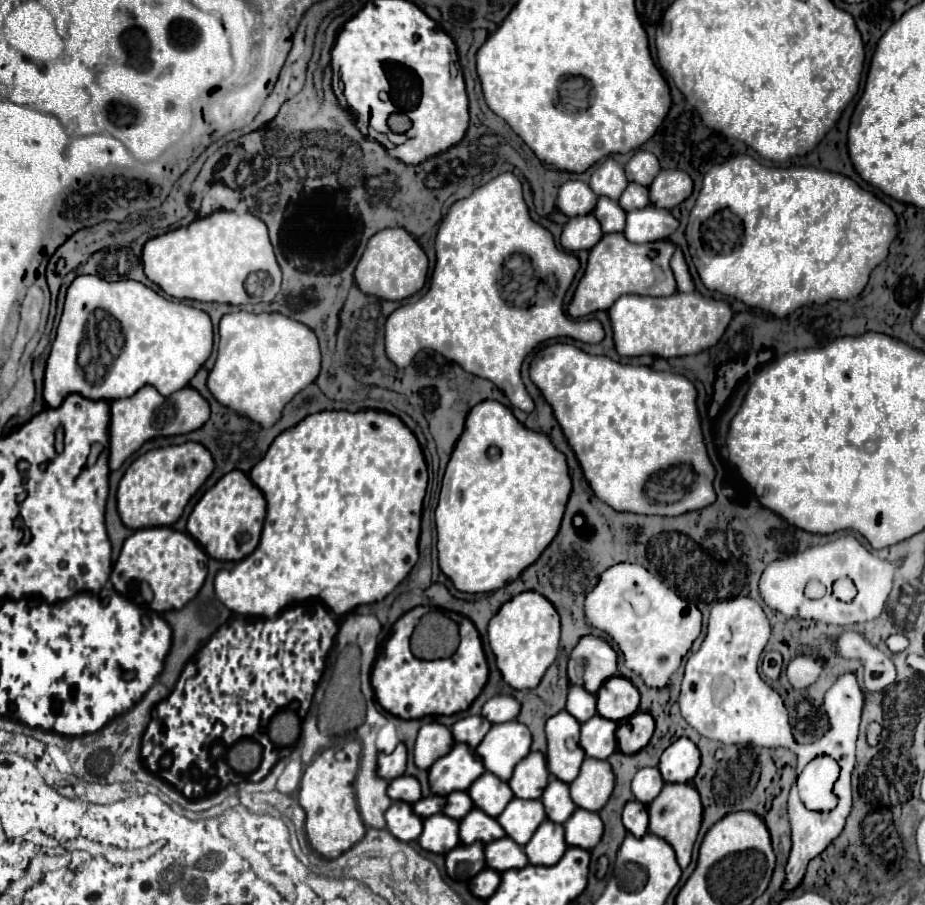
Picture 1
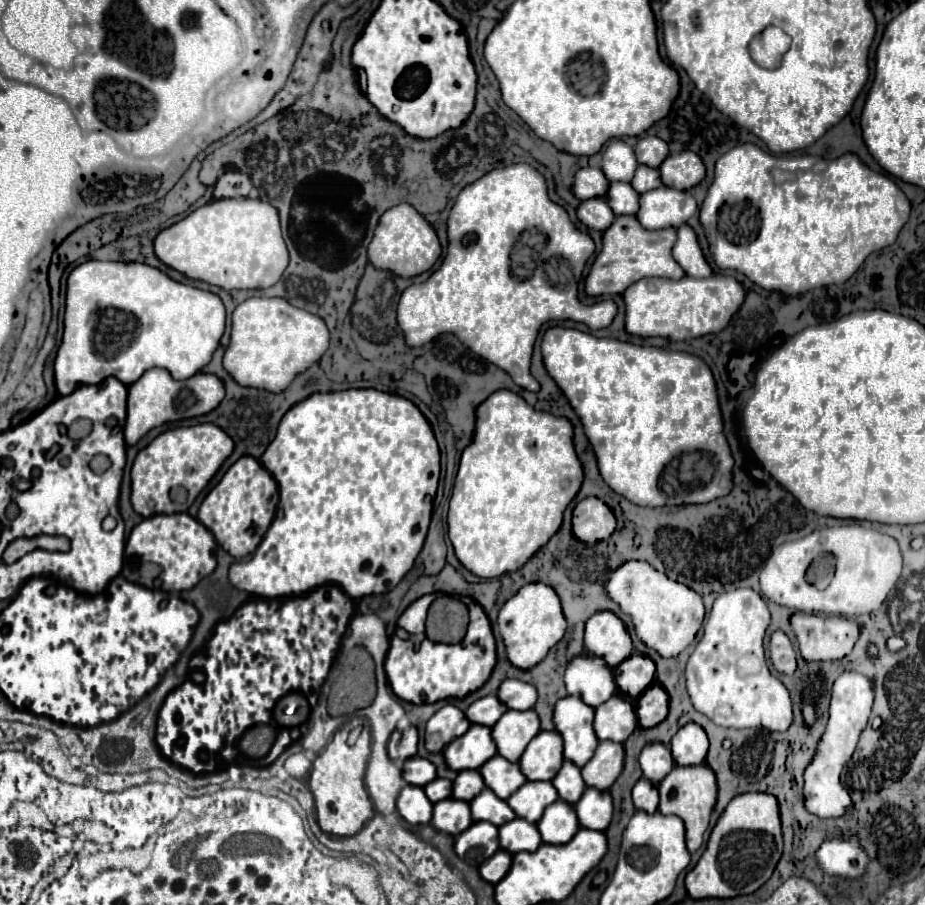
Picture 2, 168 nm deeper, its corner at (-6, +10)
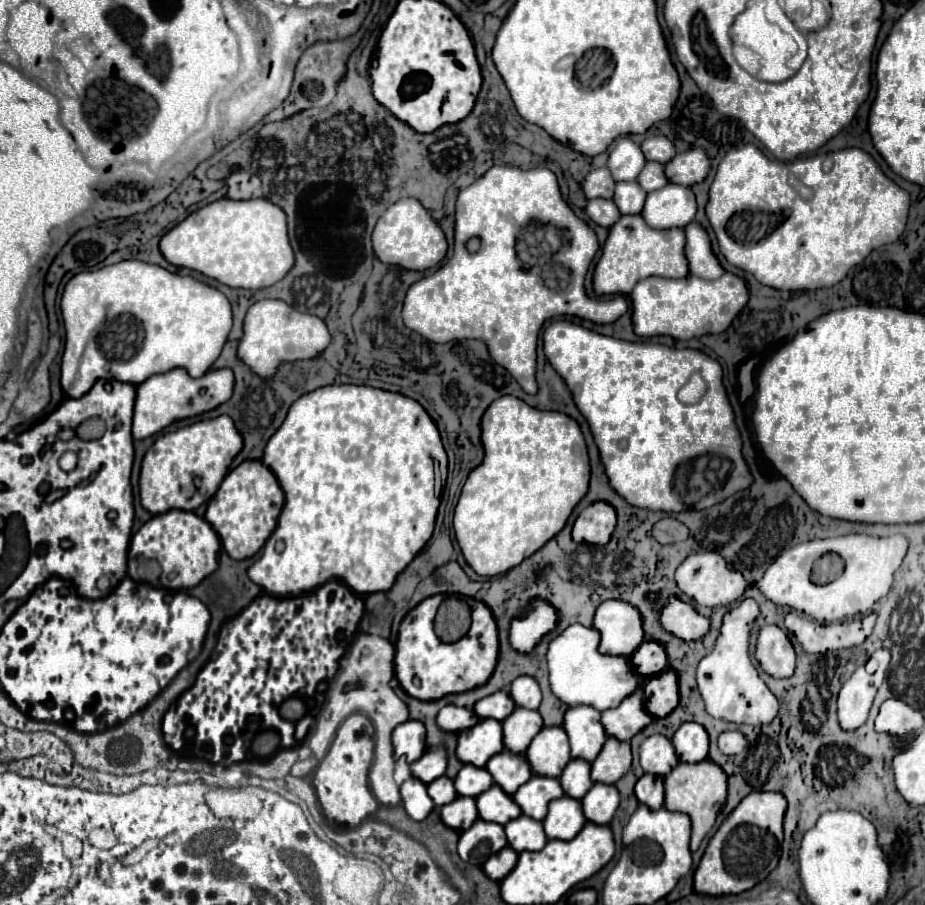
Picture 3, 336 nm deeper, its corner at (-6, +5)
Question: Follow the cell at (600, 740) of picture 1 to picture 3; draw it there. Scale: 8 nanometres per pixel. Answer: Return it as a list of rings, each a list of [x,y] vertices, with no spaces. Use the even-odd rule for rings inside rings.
[[[637,690],[629,694],[617,708],[601,712],[601,724],[607,736],[613,736],[621,742],[629,742],[639,730],[643,730],[653,718],[643,712],[643,692]]]

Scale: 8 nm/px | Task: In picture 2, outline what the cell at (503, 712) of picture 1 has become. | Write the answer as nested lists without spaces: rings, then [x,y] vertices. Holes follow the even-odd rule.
[[[505,679],[497,691],[497,697],[509,707],[527,711],[537,701],[537,689],[531,683],[519,681],[519,679]]]

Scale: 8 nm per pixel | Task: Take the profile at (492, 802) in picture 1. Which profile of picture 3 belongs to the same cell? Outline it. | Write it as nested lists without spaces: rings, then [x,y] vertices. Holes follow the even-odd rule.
[[[503,750],[495,754],[485,766],[485,770],[493,776],[495,784],[501,786],[501,790],[509,796],[517,792],[519,786],[529,782],[531,778],[531,766],[525,760],[523,754],[511,754],[509,750]]]

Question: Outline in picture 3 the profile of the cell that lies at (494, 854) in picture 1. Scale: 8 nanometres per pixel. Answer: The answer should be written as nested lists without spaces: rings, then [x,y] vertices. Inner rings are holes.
[[[519,816],[505,826],[507,842],[515,852],[537,852],[547,844],[547,836],[543,834],[543,824],[539,820]]]

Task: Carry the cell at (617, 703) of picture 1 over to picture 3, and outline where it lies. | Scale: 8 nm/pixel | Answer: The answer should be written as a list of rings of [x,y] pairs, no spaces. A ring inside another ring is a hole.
[[[643,642],[635,654],[631,656],[631,664],[635,666],[635,672],[641,678],[649,678],[655,674],[661,674],[663,670],[667,670],[667,658],[663,654],[663,648],[657,642]]]

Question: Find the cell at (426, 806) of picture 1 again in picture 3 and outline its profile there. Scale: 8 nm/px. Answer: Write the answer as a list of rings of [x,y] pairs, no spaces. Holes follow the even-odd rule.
[[[441,776],[441,778],[437,778],[435,782],[427,784],[427,790],[429,790],[429,796],[431,796],[431,800],[435,802],[437,808],[441,808],[441,806],[445,806],[447,802],[453,802],[453,800],[457,798],[453,780],[449,780],[447,776]]]

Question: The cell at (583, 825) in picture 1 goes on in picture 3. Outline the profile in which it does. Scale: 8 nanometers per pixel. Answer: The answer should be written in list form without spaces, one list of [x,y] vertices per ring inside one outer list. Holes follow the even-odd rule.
[[[597,782],[581,798],[581,804],[583,804],[583,814],[587,822],[607,826],[619,806],[619,792],[615,786],[603,786]]]

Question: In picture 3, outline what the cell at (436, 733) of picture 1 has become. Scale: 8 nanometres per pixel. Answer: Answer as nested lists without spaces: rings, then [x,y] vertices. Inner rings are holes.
[[[445,706],[437,714],[437,726],[445,732],[461,732],[461,730],[475,726],[477,722],[479,722],[479,718],[475,718],[473,710],[459,708],[459,706]]]

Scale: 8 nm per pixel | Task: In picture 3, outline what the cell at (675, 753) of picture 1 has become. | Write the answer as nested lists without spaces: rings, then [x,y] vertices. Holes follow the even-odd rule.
[[[685,722],[673,736],[673,746],[681,762],[701,762],[709,752],[709,736],[701,724]]]

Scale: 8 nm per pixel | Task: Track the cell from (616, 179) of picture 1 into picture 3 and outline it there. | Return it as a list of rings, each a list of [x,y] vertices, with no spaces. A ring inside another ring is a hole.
[[[617,138],[617,144],[611,148],[607,168],[615,182],[629,182],[639,176],[639,170],[643,170],[645,158],[643,152],[635,142],[629,138]]]

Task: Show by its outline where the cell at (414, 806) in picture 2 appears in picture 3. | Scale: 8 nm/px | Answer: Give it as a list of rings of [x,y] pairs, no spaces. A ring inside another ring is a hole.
[[[409,778],[401,784],[401,798],[403,798],[403,808],[409,814],[409,818],[417,822],[425,820],[435,808],[435,804],[431,802],[427,794],[427,786],[423,786],[423,782],[419,782],[417,778]]]

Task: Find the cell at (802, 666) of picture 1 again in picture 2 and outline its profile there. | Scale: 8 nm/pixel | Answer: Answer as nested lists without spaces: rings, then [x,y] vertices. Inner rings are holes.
[[[793,613],[791,627],[805,661],[833,661],[851,653],[859,625],[845,617]]]

